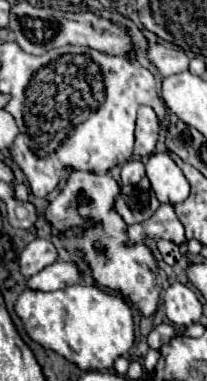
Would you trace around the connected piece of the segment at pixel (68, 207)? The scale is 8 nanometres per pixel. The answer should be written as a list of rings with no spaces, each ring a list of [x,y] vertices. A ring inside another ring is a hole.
[[[70,170],[66,186],[50,202],[46,218],[60,234],[72,226],[78,228],[84,224],[86,218],[92,218],[98,226],[88,228],[76,240],[82,244],[84,260],[92,268],[94,280],[100,286],[110,286],[112,290],[122,292],[126,298],[130,298],[132,304],[136,304],[136,308],[144,316],[152,316],[158,308],[158,300],[160,300],[160,292],[162,292],[162,286],[158,282],[158,266],[156,266],[156,260],[154,260],[152,252],[148,250],[148,246],[144,246],[144,244],[124,246],[126,224],[114,212],[114,198],[118,192],[120,192],[120,186],[110,174]]]

